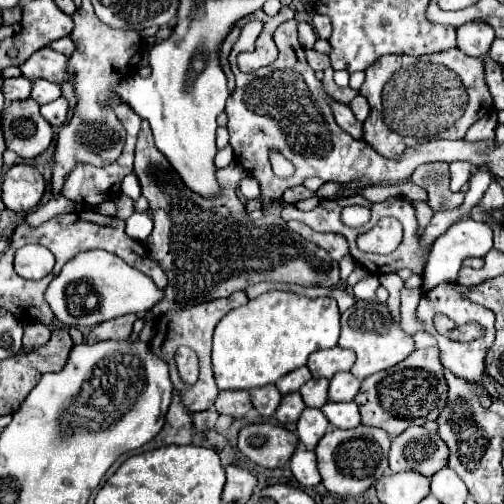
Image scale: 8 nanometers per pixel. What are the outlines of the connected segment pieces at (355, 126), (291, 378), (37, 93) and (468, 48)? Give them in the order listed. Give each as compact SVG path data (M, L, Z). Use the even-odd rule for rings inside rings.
M333 101L333 115L335 115L335 121L337 125L347 131L351 137L355 139L363 139L363 123L355 119L353 111L347 107L347 105L341 105L337 101Z
M301 367L301 369L295 369L291 373L287 373L283 379L279 379L275 385L279 389L281 395L289 395L289 393L295 393L301 389L303 383L307 383L311 379L311 373L307 367Z
M35 79L33 81L31 99L35 99L39 105L51 103L51 101L55 101L59 97L61 97L61 91L59 91L59 85L57 83L51 83L47 79Z
M467 23L457 31L457 49L469 57L483 57L489 51L493 39L495 33L491 27L487 27L487 23Z

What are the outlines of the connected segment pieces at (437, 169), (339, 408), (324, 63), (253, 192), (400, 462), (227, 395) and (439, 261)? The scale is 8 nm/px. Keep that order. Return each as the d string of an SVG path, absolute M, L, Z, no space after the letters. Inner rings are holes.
M427 163L421 165L411 177L415 185L421 185L429 195L429 205L433 211L453 209L463 203L463 193L453 193L449 189L449 165L447 163Z
M349 401L349 403L325 403L321 407L321 411L329 419L329 423L333 427L339 427L339 429L353 429L361 423L359 407L353 401Z
M315 49L307 51L307 61L309 61L309 65L311 65L315 71L325 71L327 67L331 67L329 55L319 53L319 51L315 51Z
M245 177L245 179L241 179L241 183L237 185L237 189L241 191L241 195L245 197L245 199L259 199L259 183L255 183L255 179L253 177Z
M409 427L401 435L397 435L391 441L391 451L389 451L389 467L393 473L401 471L439 471L447 465L447 445L435 431L427 431L425 427Z
M219 391L219 397L215 401L215 409L221 415L231 415L235 419L241 419L251 409L249 391Z
M471 217L455 221L443 235L439 235L433 241L433 247L429 251L427 265L425 265L425 271L423 271L421 289L429 291L429 289L437 287L439 283L455 283L457 281L457 271L459 271L463 259L467 259L467 257L485 257L489 253L489 249L493 247L491 237L493 237L493 231L483 221L475 221Z

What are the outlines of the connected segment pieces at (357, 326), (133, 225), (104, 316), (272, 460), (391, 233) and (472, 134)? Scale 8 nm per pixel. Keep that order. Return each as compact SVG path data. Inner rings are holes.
M357 299L355 305L349 307L341 315L339 347L355 351L357 361L351 367L351 373L357 379L365 379L365 377L369 377L377 371L385 371L385 369L391 369L393 365L401 363L415 349L415 343L407 333L403 333L393 323L393 319L391 319L391 315L389 315L389 311L385 309L383 303L369 303L369 301Z
M135 212L127 219L127 231L133 235L133 239L145 241L153 231L153 221L146 212Z
M93 249L71 259L61 269L61 273L55 275L45 293L45 299L63 325L93 327L119 315L147 313L155 303L163 299L163 289L159 289L149 275L143 275L117 255Z
M271 423L247 425L239 431L239 451L261 467L283 467L297 445L297 435Z
M383 217L371 231L363 233L357 239L361 251L381 253L381 255L395 251L399 243L401 243L401 223L393 217Z
M491 111L491 115L479 119L469 131L467 131L467 139L469 141L487 141L495 137L495 129L497 129L497 113Z

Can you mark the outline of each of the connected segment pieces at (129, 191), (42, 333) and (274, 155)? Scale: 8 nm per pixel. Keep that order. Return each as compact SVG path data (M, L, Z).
M129 173L129 175L123 179L123 183L121 183L121 193L129 195L133 201L139 199L141 187L139 187L139 181L137 181L137 175L135 175L135 173Z
M27 321L25 323L25 337L23 337L23 349L31 351L33 347L39 347L41 343L47 343L51 337L51 331L41 321Z
M277 150L271 151L270 162L273 172L280 178L288 178L295 171L293 164Z

